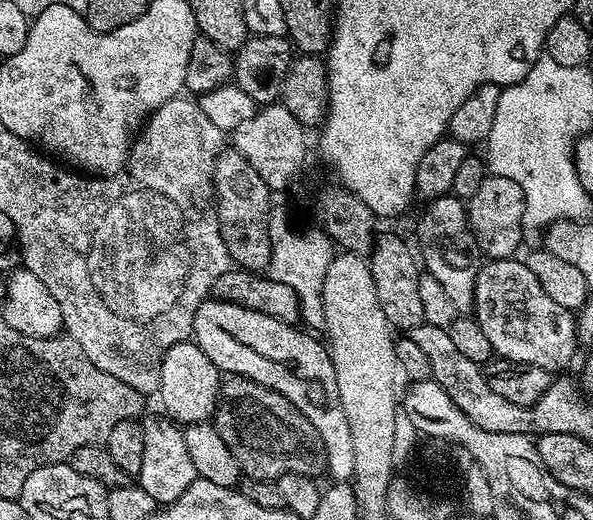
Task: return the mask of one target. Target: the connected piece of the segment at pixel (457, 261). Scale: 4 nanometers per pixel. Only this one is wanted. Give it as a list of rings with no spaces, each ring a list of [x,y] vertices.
[[[452,194],[431,198],[418,219],[418,255],[425,269],[438,280],[451,298],[457,314],[473,312],[474,285],[484,259],[473,231],[468,225],[468,212],[465,204]]]

